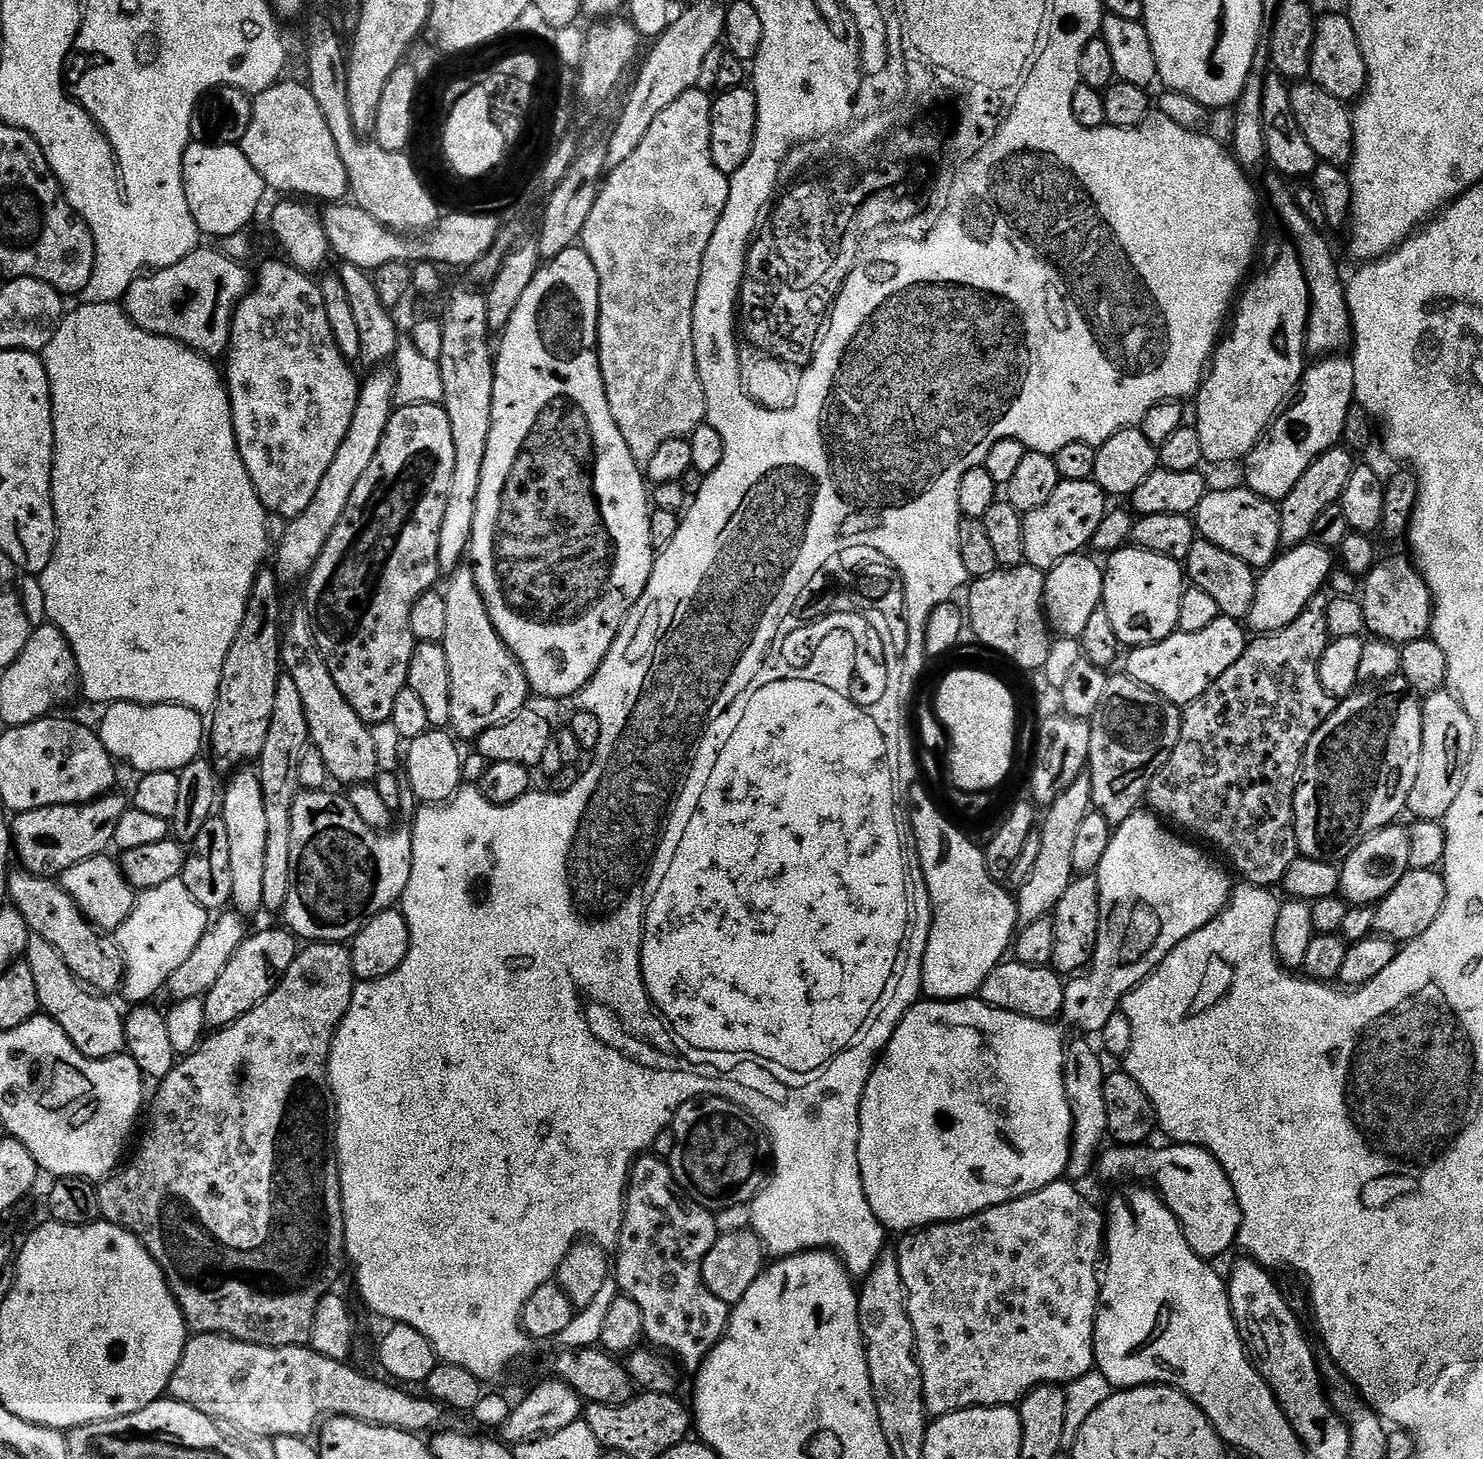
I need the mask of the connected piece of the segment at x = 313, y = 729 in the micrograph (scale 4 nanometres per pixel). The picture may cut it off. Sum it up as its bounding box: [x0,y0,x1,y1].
[280,606,380,786]

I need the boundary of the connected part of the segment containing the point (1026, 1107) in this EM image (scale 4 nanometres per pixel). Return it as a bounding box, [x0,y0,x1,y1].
[858,998,1072,1234]

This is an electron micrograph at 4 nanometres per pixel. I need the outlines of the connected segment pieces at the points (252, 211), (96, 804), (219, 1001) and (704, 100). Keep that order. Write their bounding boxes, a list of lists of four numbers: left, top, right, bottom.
[[184,143,266,238],[11,794,130,878],[202,927,298,1029],[580,88,730,462]]

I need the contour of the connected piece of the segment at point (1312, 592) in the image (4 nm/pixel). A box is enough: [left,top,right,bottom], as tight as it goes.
[1247,542,1334,634]

